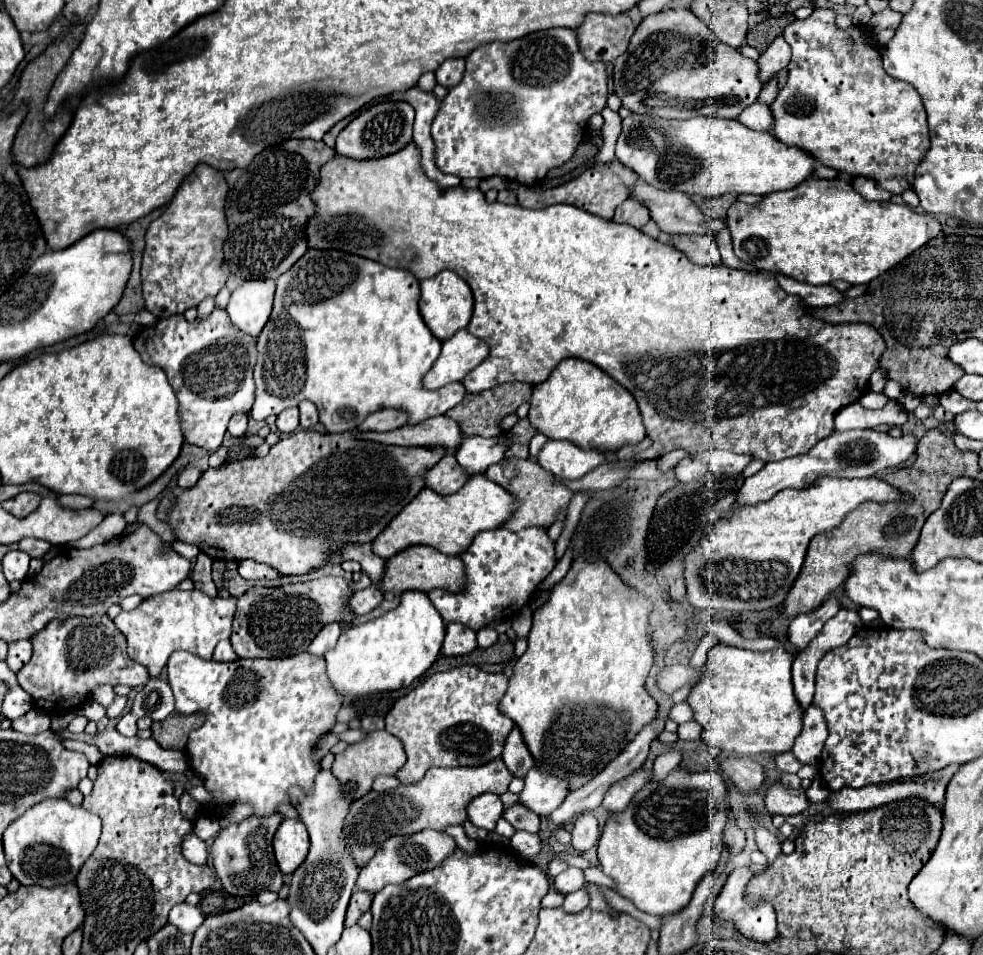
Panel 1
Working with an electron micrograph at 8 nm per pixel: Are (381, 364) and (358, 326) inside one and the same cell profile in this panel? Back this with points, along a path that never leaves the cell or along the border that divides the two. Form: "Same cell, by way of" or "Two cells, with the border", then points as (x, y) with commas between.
Same cell, by way of (363, 348)

